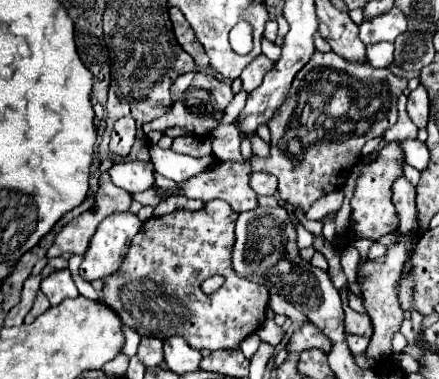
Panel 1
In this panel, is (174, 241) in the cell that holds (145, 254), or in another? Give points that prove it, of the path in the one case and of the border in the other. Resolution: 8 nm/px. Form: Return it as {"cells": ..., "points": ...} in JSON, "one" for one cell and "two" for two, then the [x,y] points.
{"cells":"one","points":[[167,242]]}

